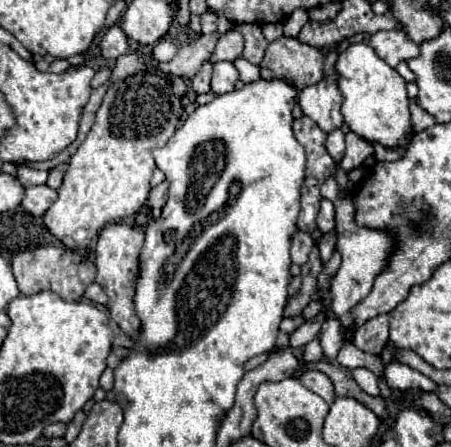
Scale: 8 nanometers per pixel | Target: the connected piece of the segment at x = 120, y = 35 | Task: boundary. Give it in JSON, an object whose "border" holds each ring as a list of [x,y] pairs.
{"border":[[[116,24],[108,30],[108,34],[102,38],[100,42],[100,48],[102,48],[102,56],[106,60],[114,60],[114,58],[120,58],[122,54],[126,54],[128,50],[128,36],[122,32],[122,28]]]}

